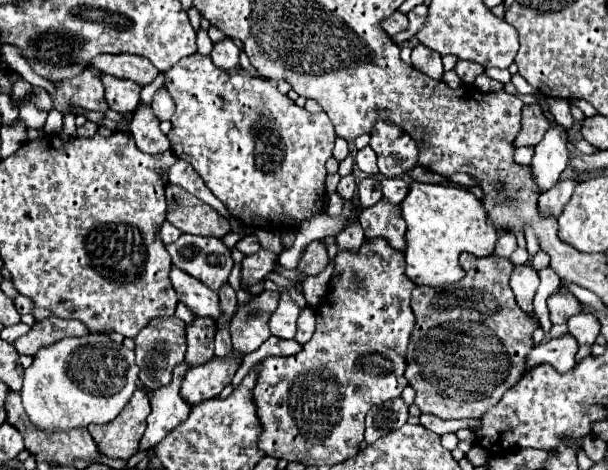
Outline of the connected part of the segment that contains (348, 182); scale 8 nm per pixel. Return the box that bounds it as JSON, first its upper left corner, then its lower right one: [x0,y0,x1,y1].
[338,174,356,200]

